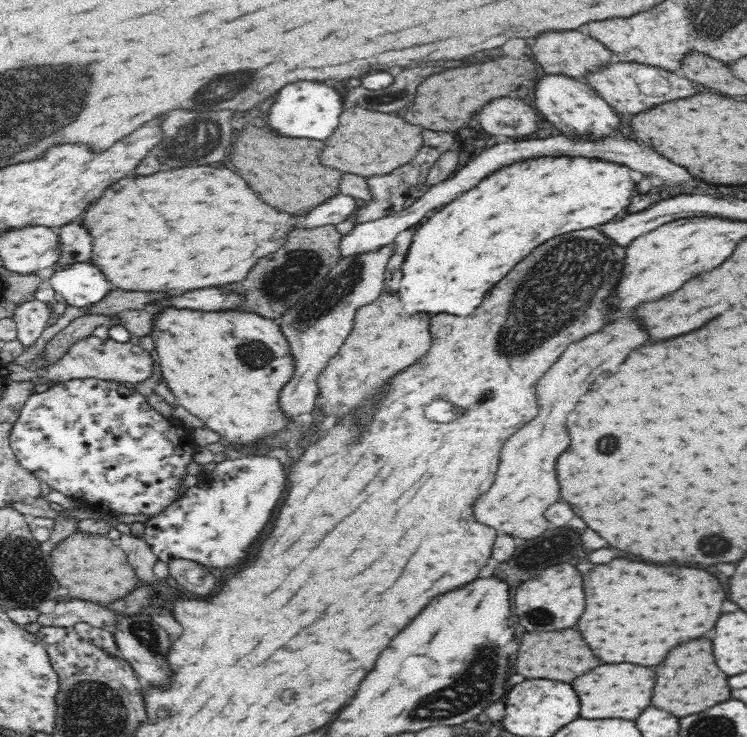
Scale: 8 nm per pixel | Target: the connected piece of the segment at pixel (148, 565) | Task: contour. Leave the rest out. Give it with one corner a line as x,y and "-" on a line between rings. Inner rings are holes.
123,528
115,543
127,555
127,560
134,567
139,583
153,584
158,558
144,538
132,536

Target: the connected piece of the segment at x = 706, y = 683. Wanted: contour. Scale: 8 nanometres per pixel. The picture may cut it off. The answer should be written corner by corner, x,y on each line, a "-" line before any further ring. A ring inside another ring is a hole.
698,638
698,640
690,640
686,644
680,644
676,648
672,648
672,652
668,652
666,660
656,668
656,686
652,692
652,706
656,708
664,708
666,712
672,712
674,716
682,718
682,716
690,716
696,712
702,712
704,708
710,708
712,704
724,702
730,698
730,690
726,684
726,676
720,672
720,678
716,676
716,664
712,658
712,644
706,638
-
688,676
694,676
694,680
700,686
684,686
682,682
688,680
-
690,688
702,688
702,692
690,692

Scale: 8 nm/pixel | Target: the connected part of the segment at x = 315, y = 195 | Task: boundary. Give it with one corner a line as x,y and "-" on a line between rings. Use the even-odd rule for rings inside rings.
248,128
232,148
230,160
240,168
240,176
252,190
260,192
260,200
276,210
284,210
294,216
307,215
316,206
340,193
343,176
338,170
326,168
318,162
318,156
326,148
320,140
284,140
268,134
264,128

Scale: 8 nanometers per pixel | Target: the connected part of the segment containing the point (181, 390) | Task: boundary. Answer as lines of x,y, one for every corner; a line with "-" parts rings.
166,310
156,316
154,341
158,352
159,368
164,382
182,405
214,430
226,448
264,448
264,440
288,430
292,418
282,410
280,396
284,386
296,374
296,359
290,342
280,330
280,322
257,314
216,314
194,310

